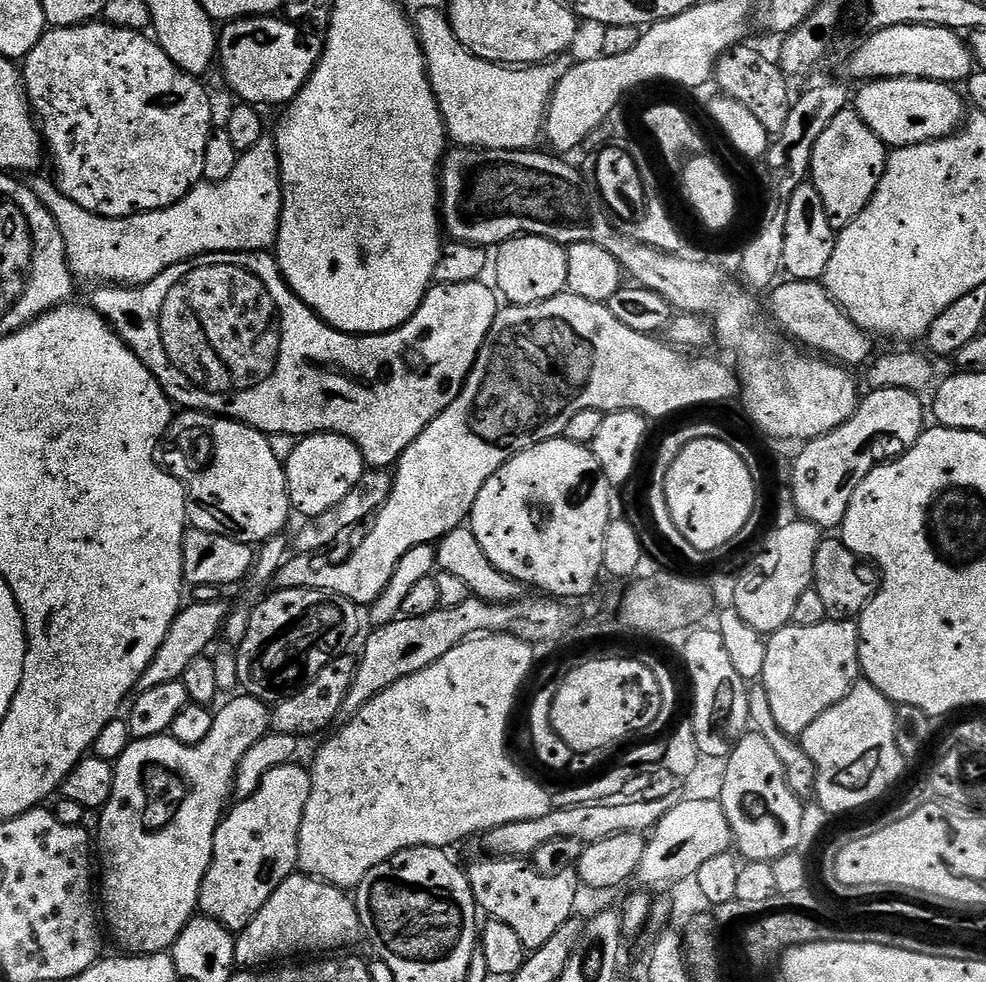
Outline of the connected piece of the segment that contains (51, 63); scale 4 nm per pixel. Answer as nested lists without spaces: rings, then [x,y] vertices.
[[[107,22],[79,24],[73,28],[52,28],[45,31],[38,46],[34,46],[34,50],[30,50],[30,54],[24,57],[22,79],[26,85],[28,103],[35,119],[42,125],[42,139],[46,145],[47,155],[56,163],[56,186],[62,194],[66,194],[66,198],[70,198],[70,202],[78,202],[82,210],[90,210],[95,216],[105,216],[111,220],[123,216],[136,216],[140,212],[162,210],[179,202],[191,188],[195,188],[204,180],[206,144],[214,131],[212,104],[208,101],[208,92],[200,85],[203,83],[197,77],[181,72],[151,35],[131,32]]]

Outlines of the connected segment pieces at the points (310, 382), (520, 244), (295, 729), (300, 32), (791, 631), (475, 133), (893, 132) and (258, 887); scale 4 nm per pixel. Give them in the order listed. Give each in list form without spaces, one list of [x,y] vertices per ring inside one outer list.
[[[267,251],[262,252],[207,252],[205,256],[195,256],[192,260],[183,260],[180,264],[170,266],[162,274],[158,274],[158,278],[154,278],[149,284],[142,284],[139,286],[100,286],[96,293],[93,294],[90,300],[91,307],[96,309],[99,316],[104,317],[109,324],[115,328],[116,332],[124,339],[126,346],[130,346],[130,350],[134,355],[143,362],[151,372],[158,378],[158,382],[162,386],[162,390],[168,395],[169,400],[173,405],[179,406],[184,410],[195,410],[197,412],[207,412],[214,416],[223,416],[229,420],[238,420],[242,424],[249,424],[251,428],[257,428],[259,432],[265,434],[275,434],[277,432],[285,432],[297,438],[306,436],[313,436],[315,432],[333,432],[339,436],[350,438],[350,442],[354,442],[360,447],[360,453],[364,456],[364,463],[369,469],[383,468],[385,470],[391,469],[393,465],[399,461],[400,455],[405,452],[409,446],[418,438],[418,434],[422,434],[422,430],[426,430],[426,426],[430,426],[430,422],[434,422],[434,418],[438,418],[438,414],[442,414],[450,406],[450,402],[454,402],[454,398],[458,398],[458,394],[464,389],[464,384],[468,381],[470,370],[474,366],[474,362],[478,358],[481,346],[484,345],[484,339],[488,337],[488,331],[492,328],[492,323],[496,321],[496,314],[498,311],[498,296],[491,287],[490,289],[484,285],[484,282],[477,282],[474,284],[437,284],[433,283],[432,287],[428,289],[428,293],[424,295],[424,301],[420,303],[420,309],[414,313],[407,322],[400,328],[394,329],[392,332],[382,332],[379,336],[357,336],[350,332],[339,332],[337,328],[332,328],[330,325],[321,320],[314,310],[310,310],[310,306],[306,306],[306,302],[302,302],[295,294],[292,293],[290,287],[284,280],[284,275],[280,273],[280,266],[276,263],[275,255],[269,254]]]
[[[513,236],[506,243],[499,245],[494,256],[494,272],[496,268],[496,284],[499,295],[508,299],[512,306],[522,304],[540,304],[543,300],[549,300],[561,295],[568,287],[568,249],[563,244],[547,240],[541,236]]]
[[[348,654],[335,656],[329,664],[322,666],[320,673],[302,691],[279,701],[270,712],[271,731],[297,738],[312,736],[315,732],[327,733],[333,727],[331,724],[335,722],[336,715],[339,717],[343,713],[346,694],[356,677],[357,661],[350,657]]]
[[[279,15],[247,16],[241,20],[229,20],[218,32],[218,64],[224,67],[224,76],[228,84],[240,95],[241,101],[253,106],[280,104],[287,106],[298,95],[312,76],[316,63],[320,60],[322,40],[316,34],[309,34],[301,25],[292,23]]]
[[[825,620],[818,626],[798,626],[791,623],[787,628],[773,632],[766,640],[765,668],[762,683],[769,695],[774,719],[786,735],[799,738],[804,731],[830,706],[842,702],[846,694],[861,679],[860,629],[850,620]]]
[[[436,8],[418,9],[416,16],[414,12],[414,27],[428,63],[428,77],[444,119],[444,126],[453,145],[479,148],[485,152],[519,152],[537,147],[536,139],[539,136],[541,139],[546,128],[546,98],[551,97],[552,90],[562,75],[561,69],[555,68],[555,63],[516,67],[479,60],[474,53],[466,50],[466,46],[462,46],[462,42],[458,42],[447,15],[441,9],[440,12]]]
[[[894,78],[893,80],[870,80],[863,85],[861,92],[857,91],[854,96],[854,111],[862,118],[862,122],[866,122],[866,126],[870,126],[870,130],[874,130],[874,134],[889,149],[909,148],[915,144],[925,144],[931,140],[941,140],[947,136],[953,135],[963,125],[966,119],[966,111],[964,112],[964,104],[966,108],[966,100],[963,95],[956,93],[957,89],[951,84],[943,84],[942,82],[934,82],[933,80],[911,80],[910,78]]]
[[[300,762],[283,764],[266,778],[254,790],[252,796],[245,796],[239,802],[233,803],[227,809],[226,815],[221,819],[214,834],[214,850],[212,861],[202,878],[200,887],[199,911],[210,920],[218,921],[223,928],[233,934],[239,934],[243,928],[250,926],[254,914],[266,906],[270,894],[286,882],[288,876],[297,871],[299,862],[299,831],[302,830],[303,815],[306,811],[306,802],[310,802],[312,774]]]

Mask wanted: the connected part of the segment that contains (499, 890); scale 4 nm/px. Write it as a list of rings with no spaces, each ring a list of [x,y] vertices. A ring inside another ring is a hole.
[[[497,856],[483,859],[466,868],[477,909],[484,911],[485,908],[491,919],[506,922],[506,926],[518,934],[525,950],[537,952],[569,923],[567,920],[576,908],[576,899],[582,893],[579,871],[570,867],[558,874],[542,874],[535,864],[524,858]]]

